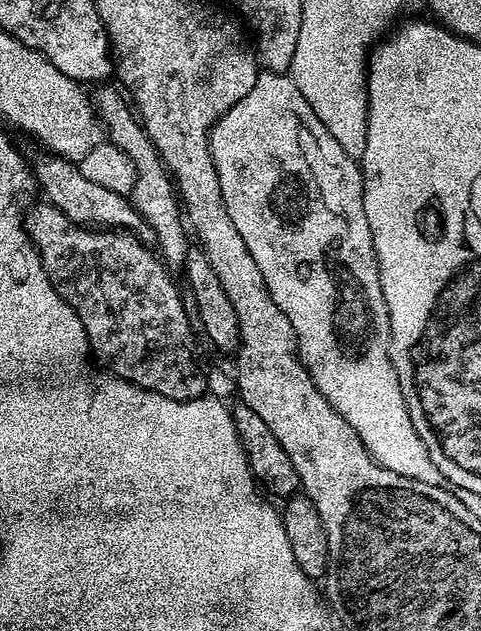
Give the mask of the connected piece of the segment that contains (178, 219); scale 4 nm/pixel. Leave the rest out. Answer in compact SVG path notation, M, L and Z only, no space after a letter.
M110 83L95 89L98 90L93 90L92 93L94 111L99 121L102 122L105 136L135 165L137 177L134 188L128 194L129 200L134 210L148 223L152 237L158 240L156 249L167 270L181 270L185 266L186 256L192 245L191 242L186 242L188 229L184 224L184 209L180 204L171 174L163 165L162 157L158 154L157 147L154 146L154 140L146 133L146 128L142 126L135 110L128 104L127 98L117 88L114 90Z

